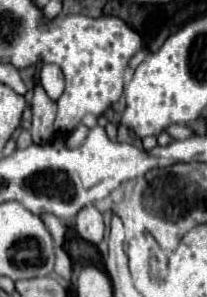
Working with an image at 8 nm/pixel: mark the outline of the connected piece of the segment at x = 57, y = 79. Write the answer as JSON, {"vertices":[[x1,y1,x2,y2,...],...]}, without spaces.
{"vertices":[[44,64,42,66,42,86,46,90,46,94,50,96,50,100,58,100,64,92,64,74,56,64]]}

